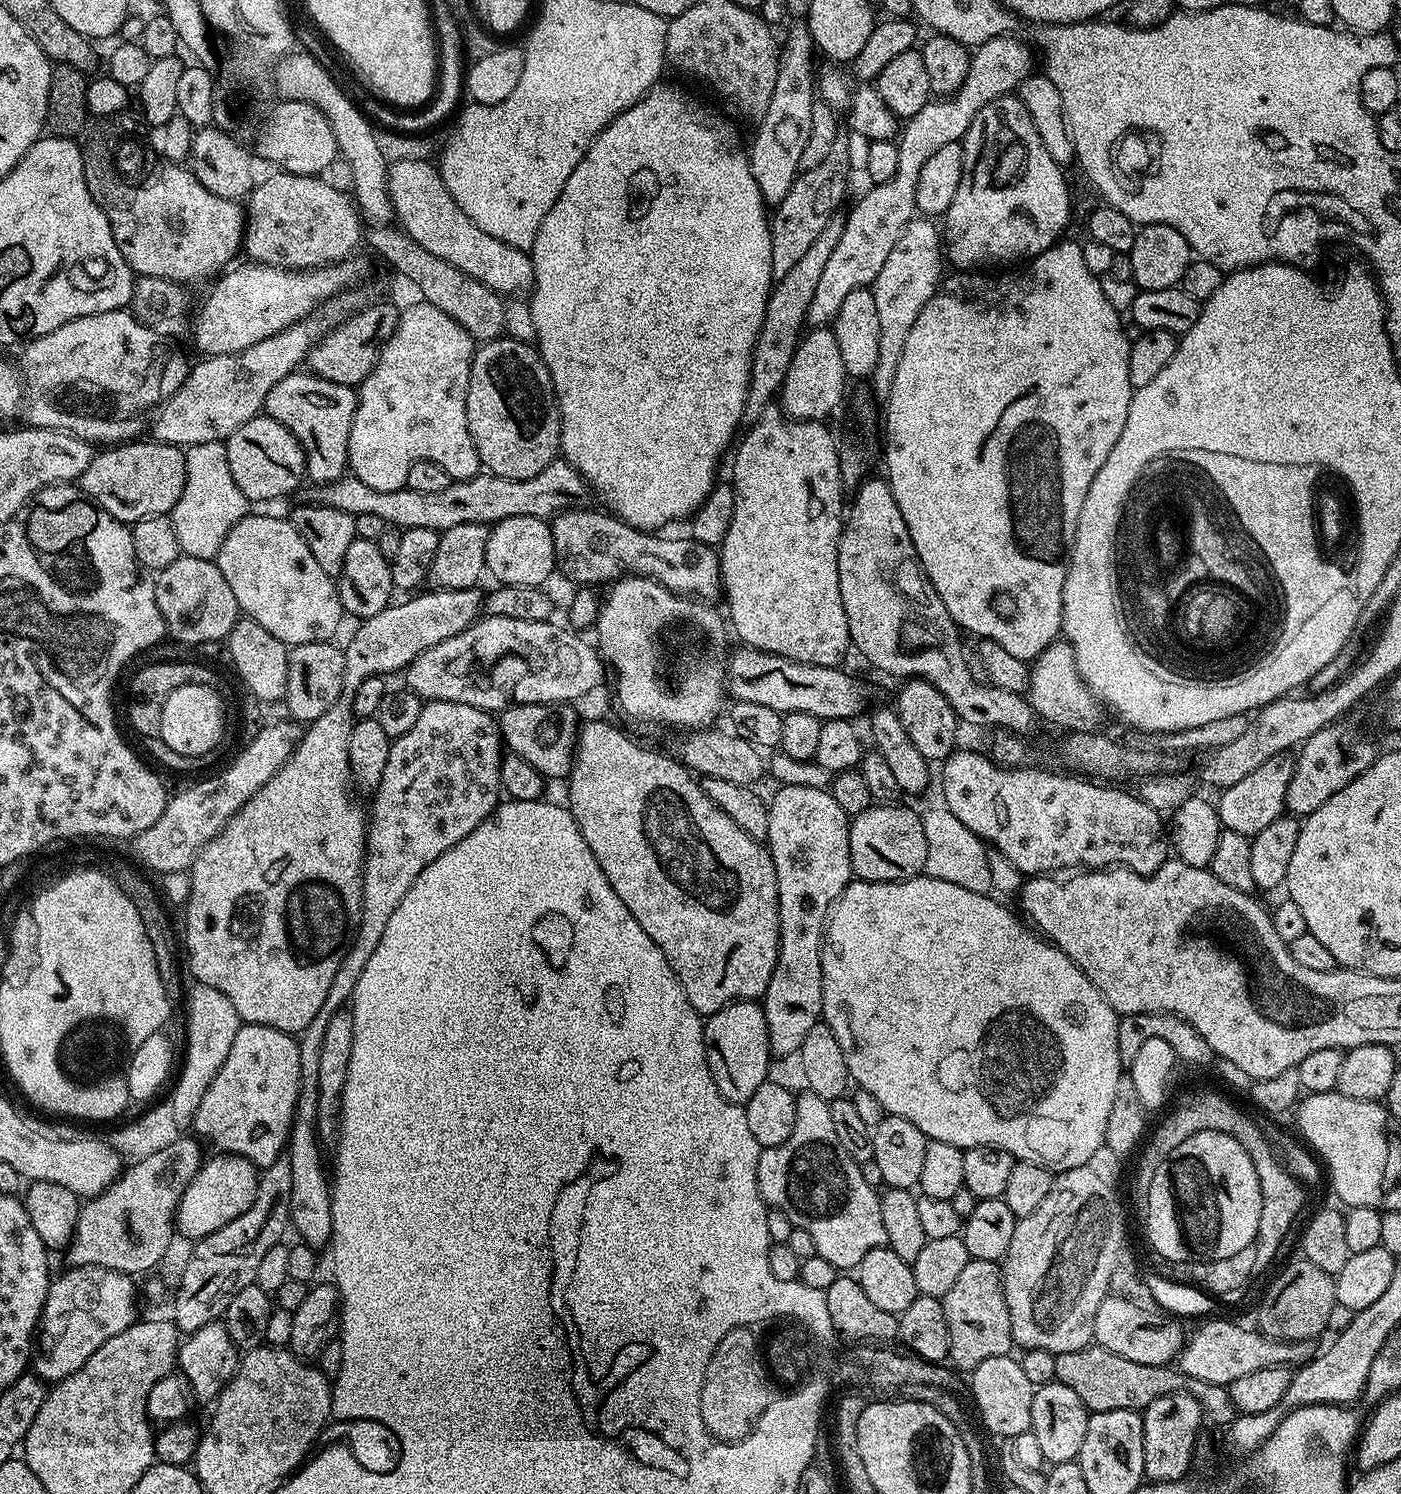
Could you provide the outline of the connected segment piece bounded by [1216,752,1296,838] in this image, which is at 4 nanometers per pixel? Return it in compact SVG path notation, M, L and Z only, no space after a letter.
M1279 752L1274 754L1274 758L1266 758L1266 762L1258 766L1258 770L1250 770L1250 774L1242 778L1242 782L1234 782L1234 786L1223 789L1216 804L1221 825L1251 838L1266 830L1270 822L1285 815L1286 786L1290 784L1295 765L1296 757L1292 752Z

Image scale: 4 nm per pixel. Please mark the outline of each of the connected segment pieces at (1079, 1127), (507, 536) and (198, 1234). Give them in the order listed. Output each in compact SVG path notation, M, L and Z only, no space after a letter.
M925 874L890 882L853 879L832 905L824 930L824 949L820 952L823 1023L834 1030L834 1038L838 1038L838 1046L842 1046L848 1075L855 1087L874 1094L887 1115L914 1122L929 1140L950 1142L950 1146L965 1150L1001 1148L1016 1160L1043 1164L1056 1174L1068 1168L1083 1168L1093 1163L1099 1148L1105 1147L1106 1124L1114 1106L1114 1090L1118 1090L1118 1078L1122 1074L1118 1054L1120 1016L1061 948L1041 938L1019 915L1016 917L1006 905L991 898L991 895L975 893Z
M507 516L491 525L486 538L484 566L487 575L492 575L500 584L535 588L547 585L552 571L555 573L558 568L551 523L539 516Z
M215 1154L203 1161L192 1181L186 1186L180 1204L176 1208L174 1228L177 1233L189 1236L192 1242L198 1242L204 1236L222 1230L226 1222L234 1222L246 1210L256 1197L258 1169L246 1158L231 1154Z

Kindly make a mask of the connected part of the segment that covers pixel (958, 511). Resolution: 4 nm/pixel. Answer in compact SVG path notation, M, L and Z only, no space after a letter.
M1067 238L1061 239L1046 249L1044 253L1029 259L1021 268L1024 268L1021 272L1006 272L1010 270L1004 270L1001 271L1004 272L1001 276L988 277L979 276L981 273L976 270L957 271L954 274L957 276L952 276L949 280L947 277L939 285L936 294L922 306L917 320L910 328L909 337L906 338L905 350L902 352L901 361L898 362L894 384L890 389L890 396L884 408L886 409L884 412L884 464L888 467L886 479L894 494L894 502L898 502L898 510L902 510L902 519L906 522L906 530L910 530L910 542L914 542L914 550L918 550L918 558L922 562L938 598L942 598L946 610L950 610L950 618L954 618L954 622L965 633L973 632L973 637L998 642L998 646L1004 647L1010 654L1014 654L1014 658L1022 658L1025 662L1031 662L1042 654L1042 650L1046 650L1046 646L1050 646L1061 635L1062 586L1066 582L1068 553L1072 550L1074 534L1078 526L1078 514L1082 510L1082 502L1086 502L1086 490L1090 490L1090 482L1094 482L1094 474L1098 474L1098 470L1102 470L1102 462L1106 462L1110 450L1114 450L1114 442L1118 442L1118 434L1122 434L1122 426L1126 426L1126 414L1130 410L1134 389L1130 382L1130 370L1128 369L1130 366L1130 336L1124 333L1124 324L1120 321L1123 320L1121 313L1116 312L1114 306L1106 300L1106 295L1104 295L1100 285L1100 277L1090 274L1090 269L1086 267L1086 262L1082 259L1080 244L1077 241L1067 240Z

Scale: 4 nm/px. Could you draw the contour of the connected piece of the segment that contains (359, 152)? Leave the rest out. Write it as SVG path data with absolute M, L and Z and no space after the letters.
M293 50L288 57L288 66L290 60L294 62L294 68L300 68L300 94L285 94L289 103L307 103L314 105L315 108L322 110L327 121L330 122L330 128L334 132L337 151L342 160L346 160L350 174L352 176L353 197L360 208L361 213L368 219L374 221L377 225L389 225L395 217L393 204L390 202L388 190L388 158L385 158L384 152L378 142L378 138L374 132L375 127L368 119L360 112L359 108L348 98L347 94L338 86L337 82L330 76L329 72L312 56Z

